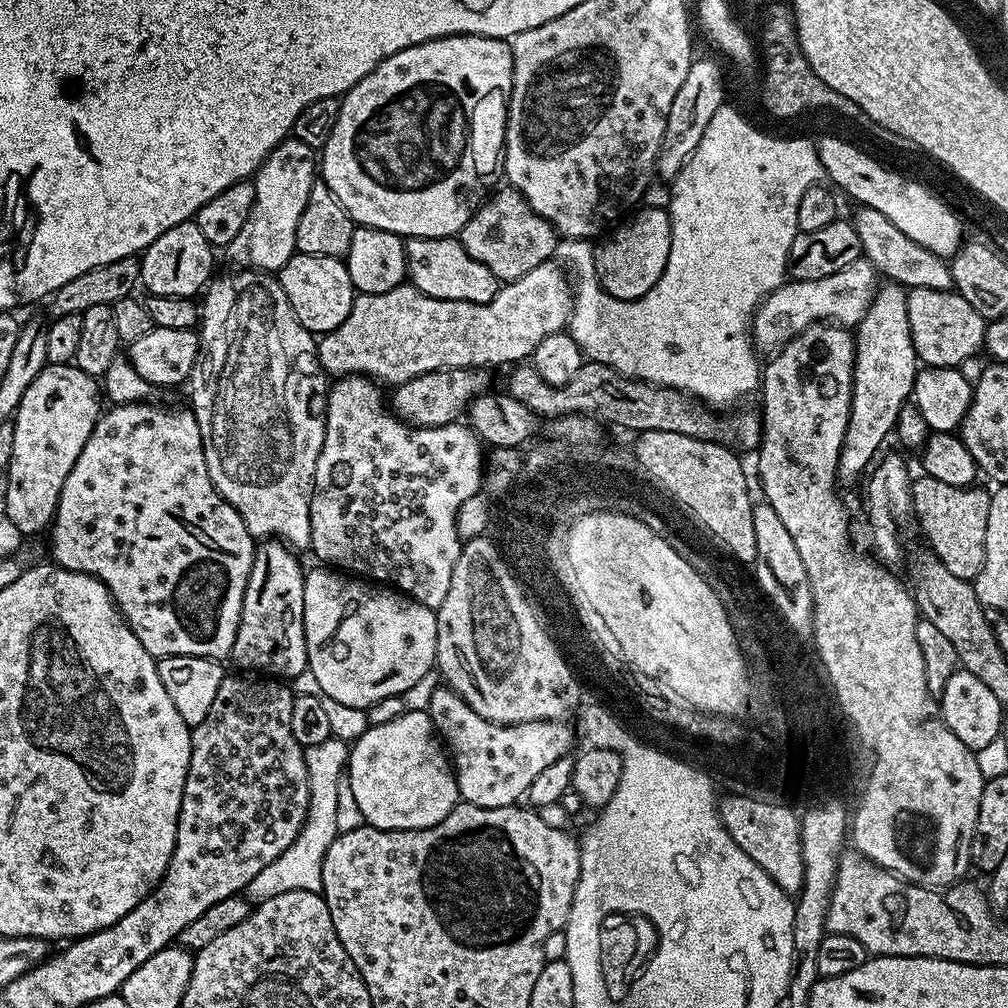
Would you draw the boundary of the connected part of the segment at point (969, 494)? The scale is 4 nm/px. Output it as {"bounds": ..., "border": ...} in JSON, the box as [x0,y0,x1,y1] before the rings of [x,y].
{"bounds":[912,474,991,581],"border":[[[927,474],[917,475],[912,481],[912,508],[914,518],[920,522],[920,528],[924,531],[927,547],[932,553],[950,569],[954,578],[975,581],[976,576],[982,570],[982,562],[986,562],[986,518],[990,518],[991,495],[983,492],[980,486],[950,486],[946,482],[938,482],[938,478]]]}

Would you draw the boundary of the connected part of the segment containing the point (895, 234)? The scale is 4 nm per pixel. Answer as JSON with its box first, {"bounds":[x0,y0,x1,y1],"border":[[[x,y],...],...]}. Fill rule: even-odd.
{"bounds":[854,206,952,290],"border":[[[863,206],[855,209],[854,223],[860,239],[860,251],[863,259],[869,260],[877,273],[885,281],[899,284],[901,288],[925,288],[926,290],[949,290],[952,288],[952,269],[949,261],[943,256],[926,250],[926,246],[918,246],[914,238],[906,238],[886,214],[879,210]]]}

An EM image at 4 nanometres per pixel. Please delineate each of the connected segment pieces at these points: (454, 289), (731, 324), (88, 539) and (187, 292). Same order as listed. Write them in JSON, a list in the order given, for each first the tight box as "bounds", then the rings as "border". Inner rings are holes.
[{"bounds":[406,238,502,304],"border":[[[412,238],[406,244],[408,250],[408,275],[413,288],[430,298],[443,300],[461,300],[462,302],[478,302],[485,304],[494,298],[494,294],[502,286],[482,262],[470,258],[466,250],[456,238],[437,238],[425,240]]]},{"bounds":[555,106,825,410],"border":[[[725,106],[710,118],[710,126],[706,126],[706,134],[702,134],[702,142],[694,150],[694,154],[682,166],[682,170],[671,181],[670,189],[672,200],[667,208],[672,218],[672,245],[670,246],[670,258],[666,262],[666,270],[662,278],[649,292],[637,300],[619,300],[605,292],[596,278],[596,254],[593,245],[586,240],[561,239],[556,245],[555,259],[570,273],[570,291],[572,293],[572,318],[568,322],[567,331],[578,342],[581,352],[593,364],[605,364],[614,369],[618,374],[628,376],[632,380],[644,380],[647,384],[658,384],[661,388],[677,388],[679,392],[686,392],[695,396],[697,400],[721,410],[727,404],[735,402],[739,396],[752,392],[761,387],[762,364],[758,359],[758,353],[752,343],[752,318],[760,306],[761,300],[767,298],[773,290],[785,283],[789,275],[788,255],[790,246],[794,242],[798,231],[798,201],[810,185],[825,179],[824,167],[820,161],[820,149],[812,144],[804,136],[796,136],[793,140],[779,140],[776,136],[767,136],[759,132],[746,117],[740,112],[735,112],[731,106]]]},{"bounds":[51,403,256,661],"border":[[[132,403],[118,404],[108,409],[96,421],[90,438],[86,438],[86,446],[82,446],[82,454],[74,462],[74,470],[66,474],[66,482],[62,486],[62,494],[58,498],[56,514],[52,518],[51,559],[66,570],[74,570],[82,574],[90,574],[98,578],[111,594],[113,602],[124,616],[124,621],[134,630],[138,642],[150,655],[161,656],[208,656],[212,660],[223,661],[231,657],[234,638],[238,634],[240,615],[242,614],[242,598],[246,594],[246,582],[250,578],[252,563],[256,557],[254,538],[246,530],[246,522],[222,498],[210,478],[210,470],[206,466],[206,454],[202,446],[202,434],[198,430],[196,415],[191,407],[172,408],[160,404]]]},{"bounds":[139,222,213,297],"border":[[[195,222],[174,226],[163,232],[139,257],[140,284],[148,287],[147,291],[154,296],[195,297],[195,292],[199,293],[213,279],[212,255],[212,245],[202,238],[202,230],[198,230]]]}]

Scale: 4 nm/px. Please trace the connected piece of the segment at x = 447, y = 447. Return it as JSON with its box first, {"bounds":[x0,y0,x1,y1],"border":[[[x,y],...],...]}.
{"bounds":[310,376,486,610],"border":[[[341,376],[328,389],[328,405],[324,411],[322,454],[318,454],[318,466],[314,474],[316,485],[312,488],[310,502],[312,535],[310,552],[320,559],[317,561],[321,565],[343,570],[345,573],[355,574],[357,577],[367,578],[384,586],[391,586],[395,591],[417,600],[422,606],[435,610],[442,606],[442,598],[446,598],[446,590],[450,590],[450,578],[454,574],[454,566],[458,562],[458,554],[462,547],[462,538],[456,529],[456,515],[462,502],[479,493],[482,488],[480,483],[483,485],[486,480],[486,448],[471,427],[460,422],[447,424],[441,428],[412,428],[408,424],[403,424],[390,411],[385,393],[383,396],[380,391],[382,391],[381,385],[367,376]]]}

